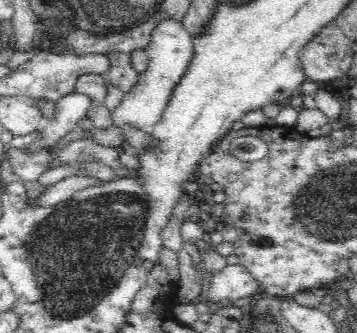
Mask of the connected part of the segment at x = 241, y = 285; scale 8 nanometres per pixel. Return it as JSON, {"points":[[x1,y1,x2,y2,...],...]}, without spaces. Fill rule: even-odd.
{"points":[[226,265,212,276,207,299,219,303,222,299,235,301,242,297,252,296,258,287,258,281,242,265]]}

